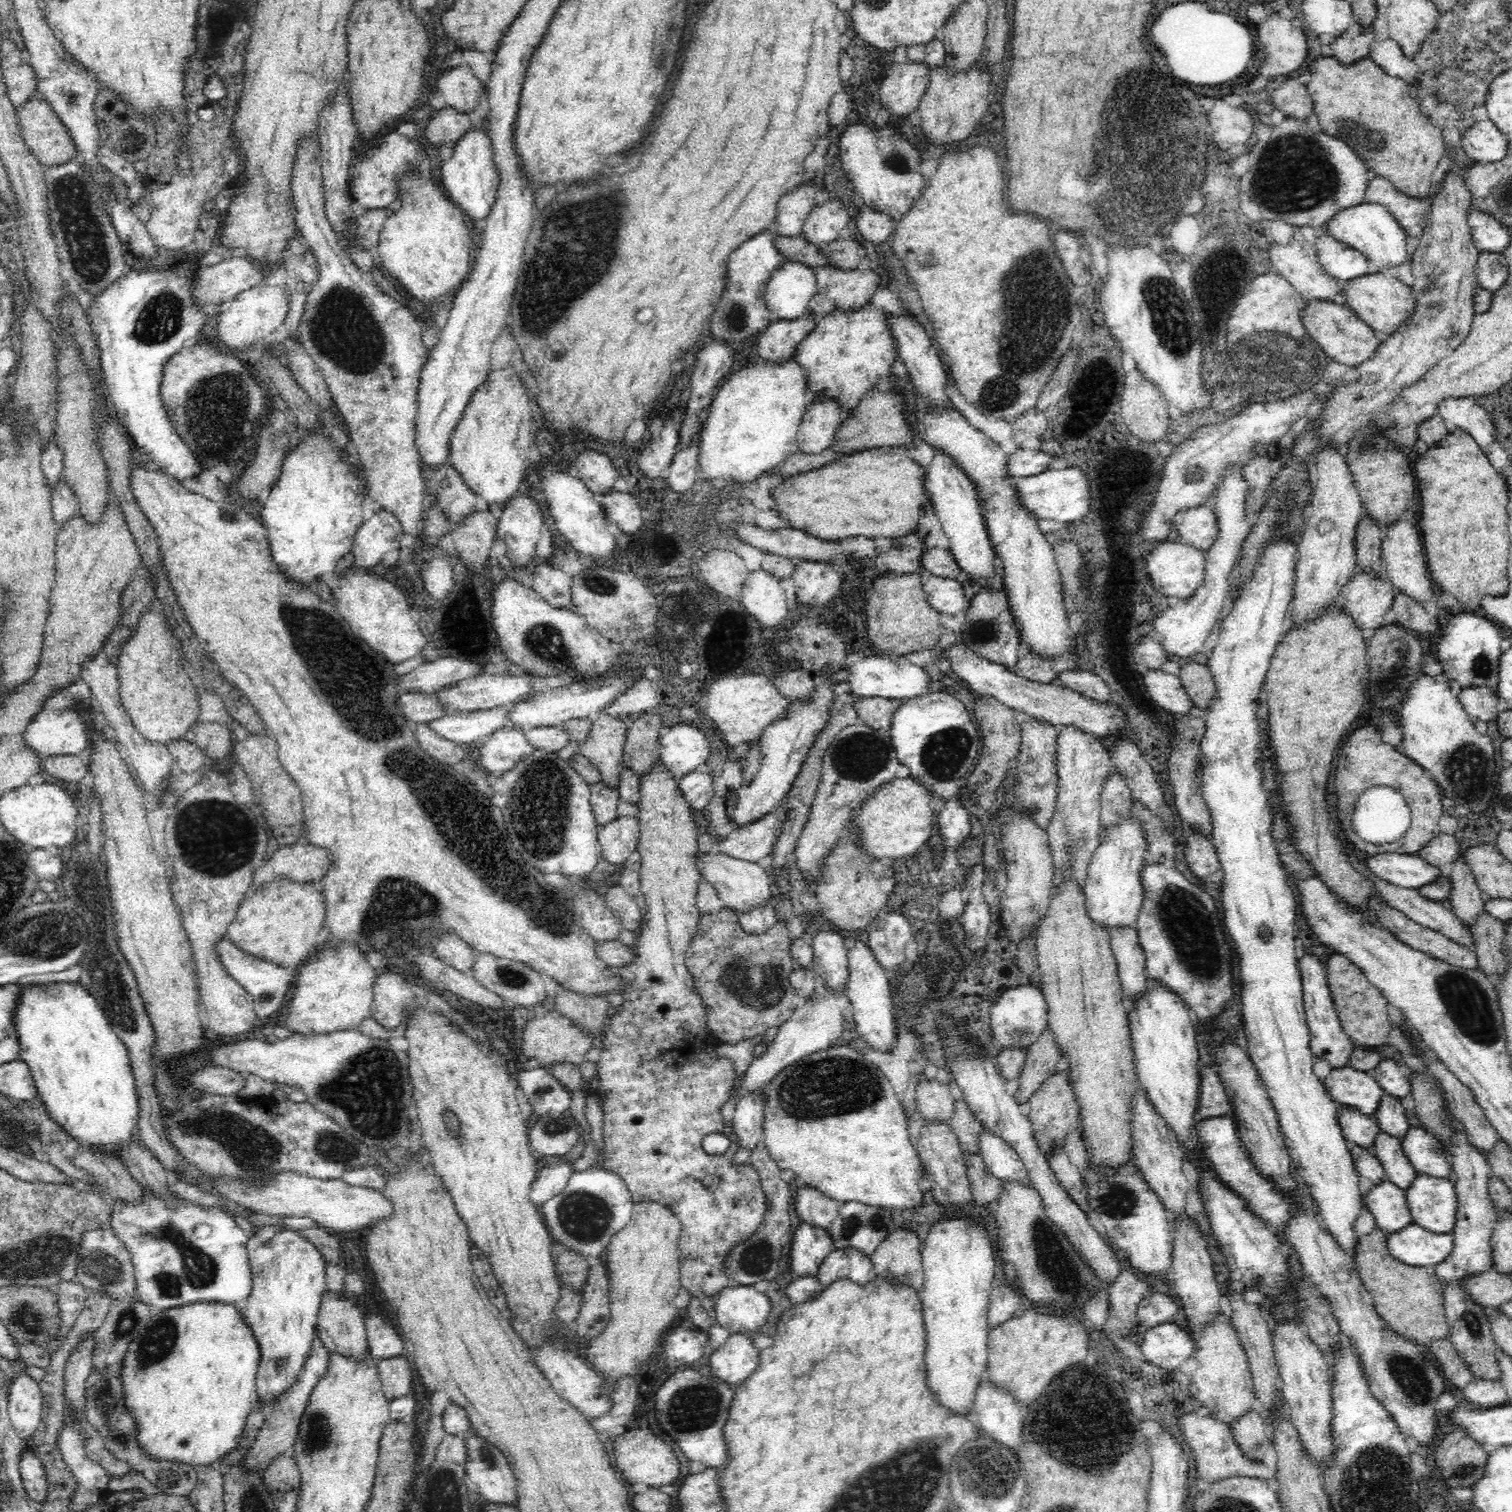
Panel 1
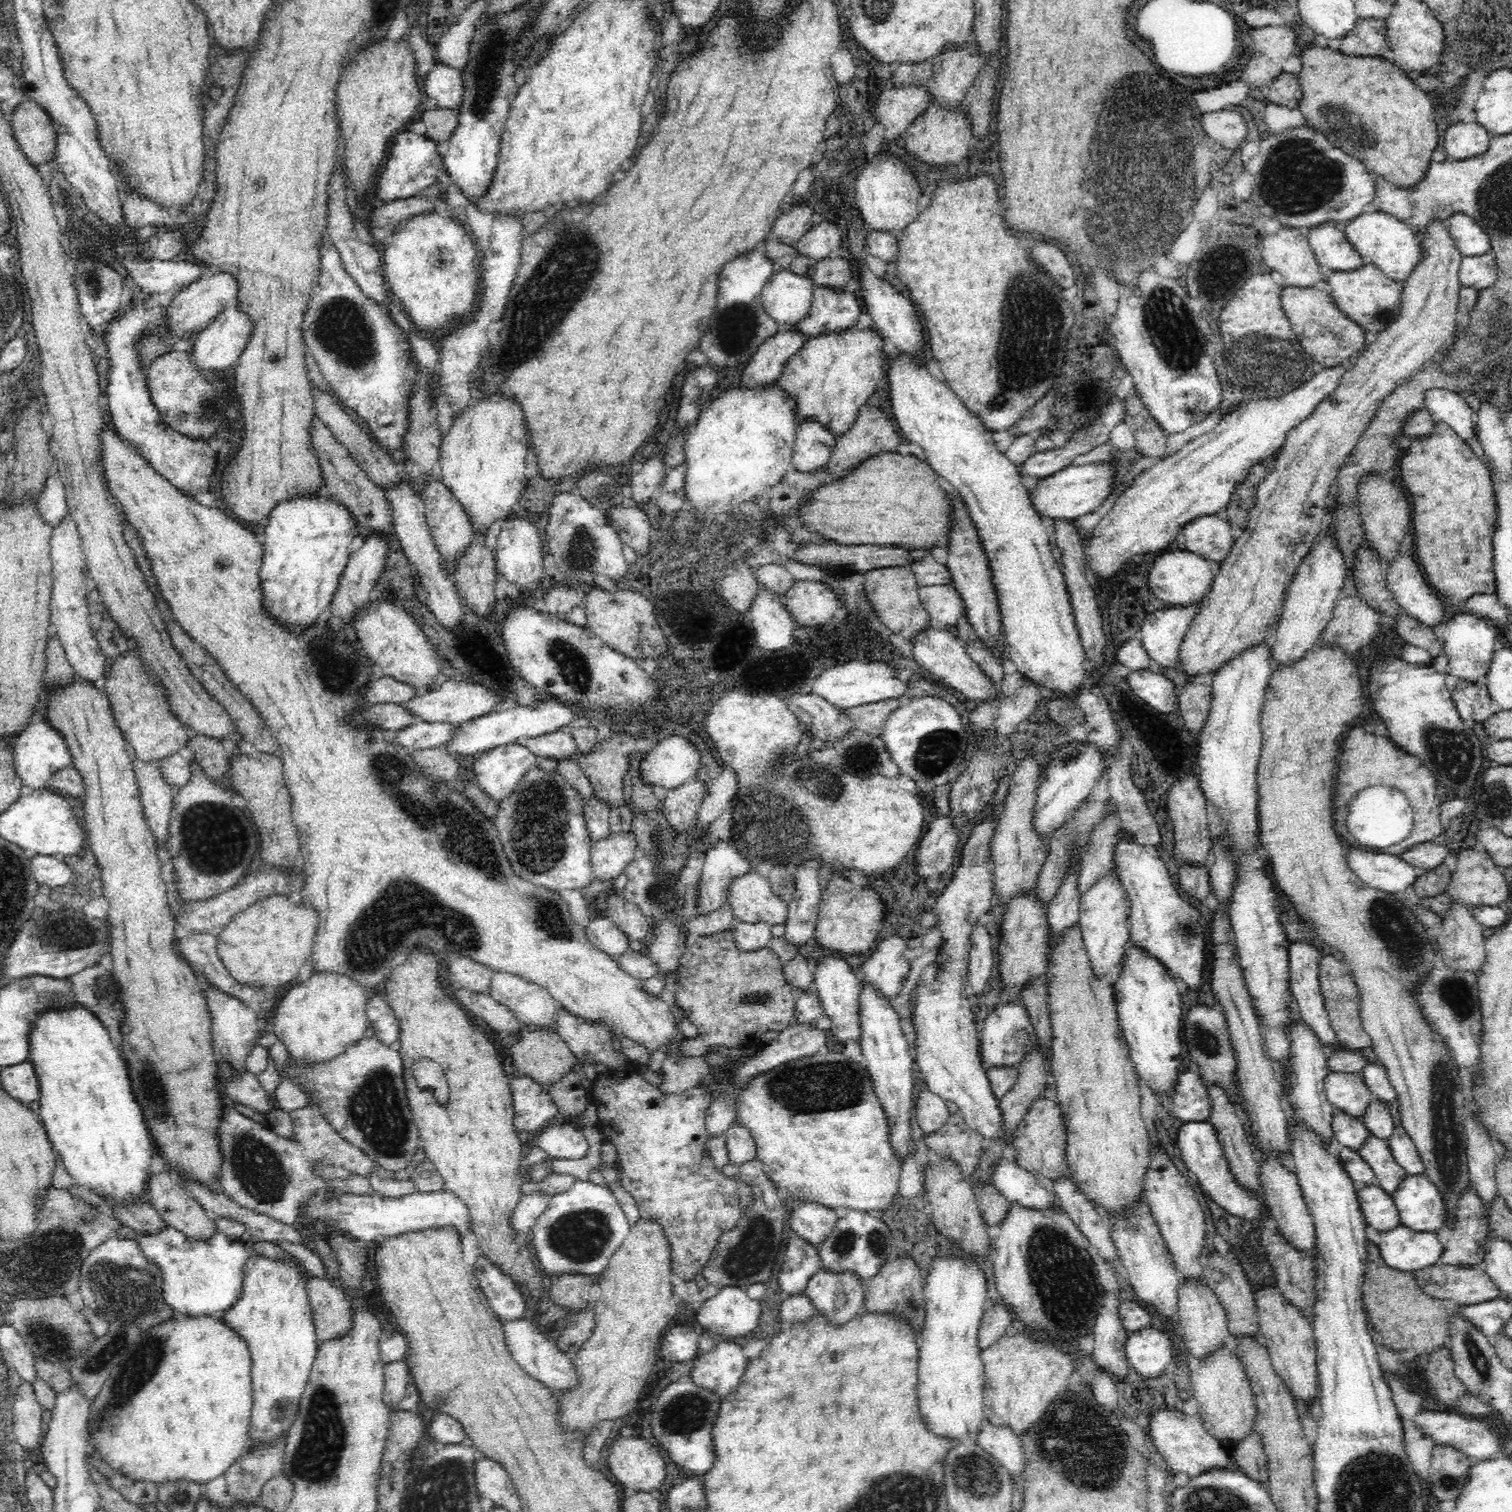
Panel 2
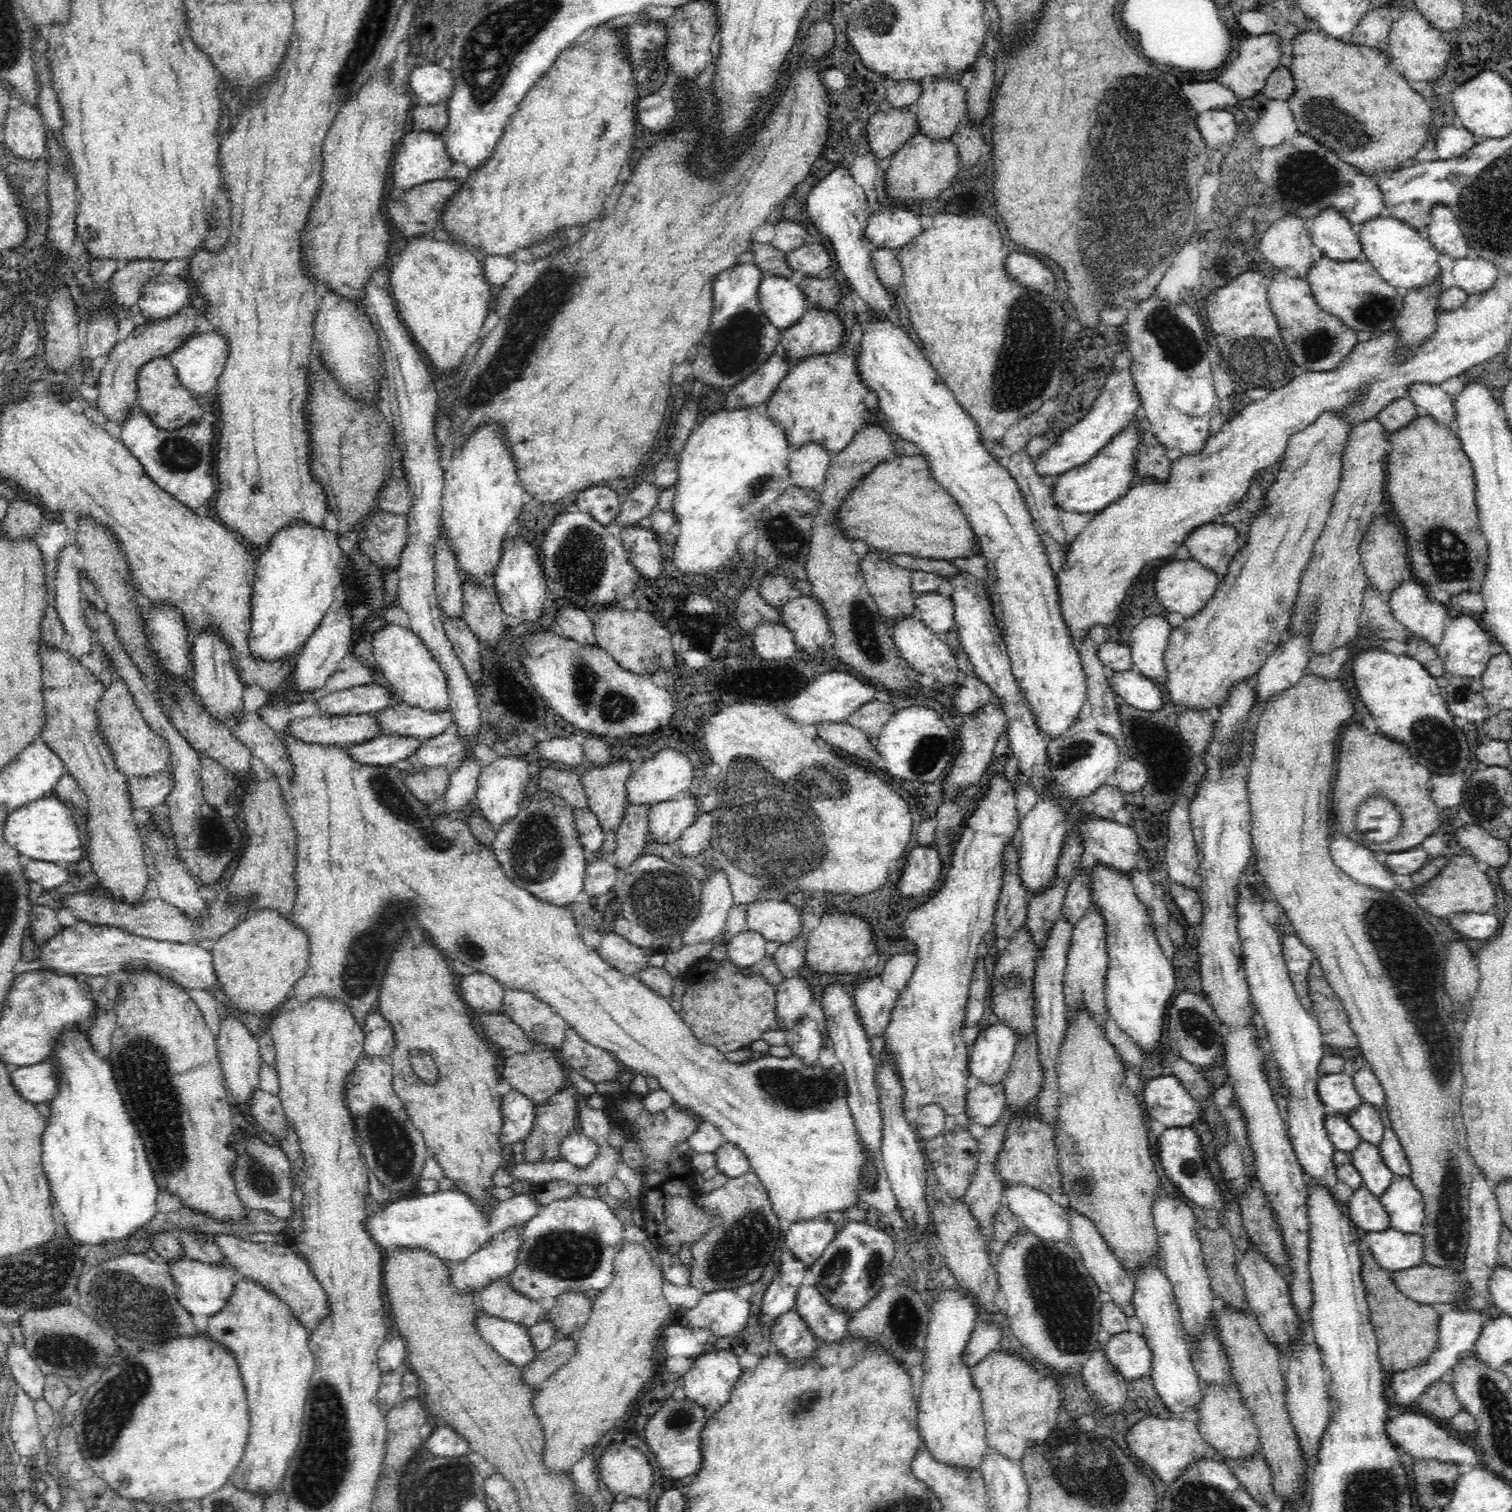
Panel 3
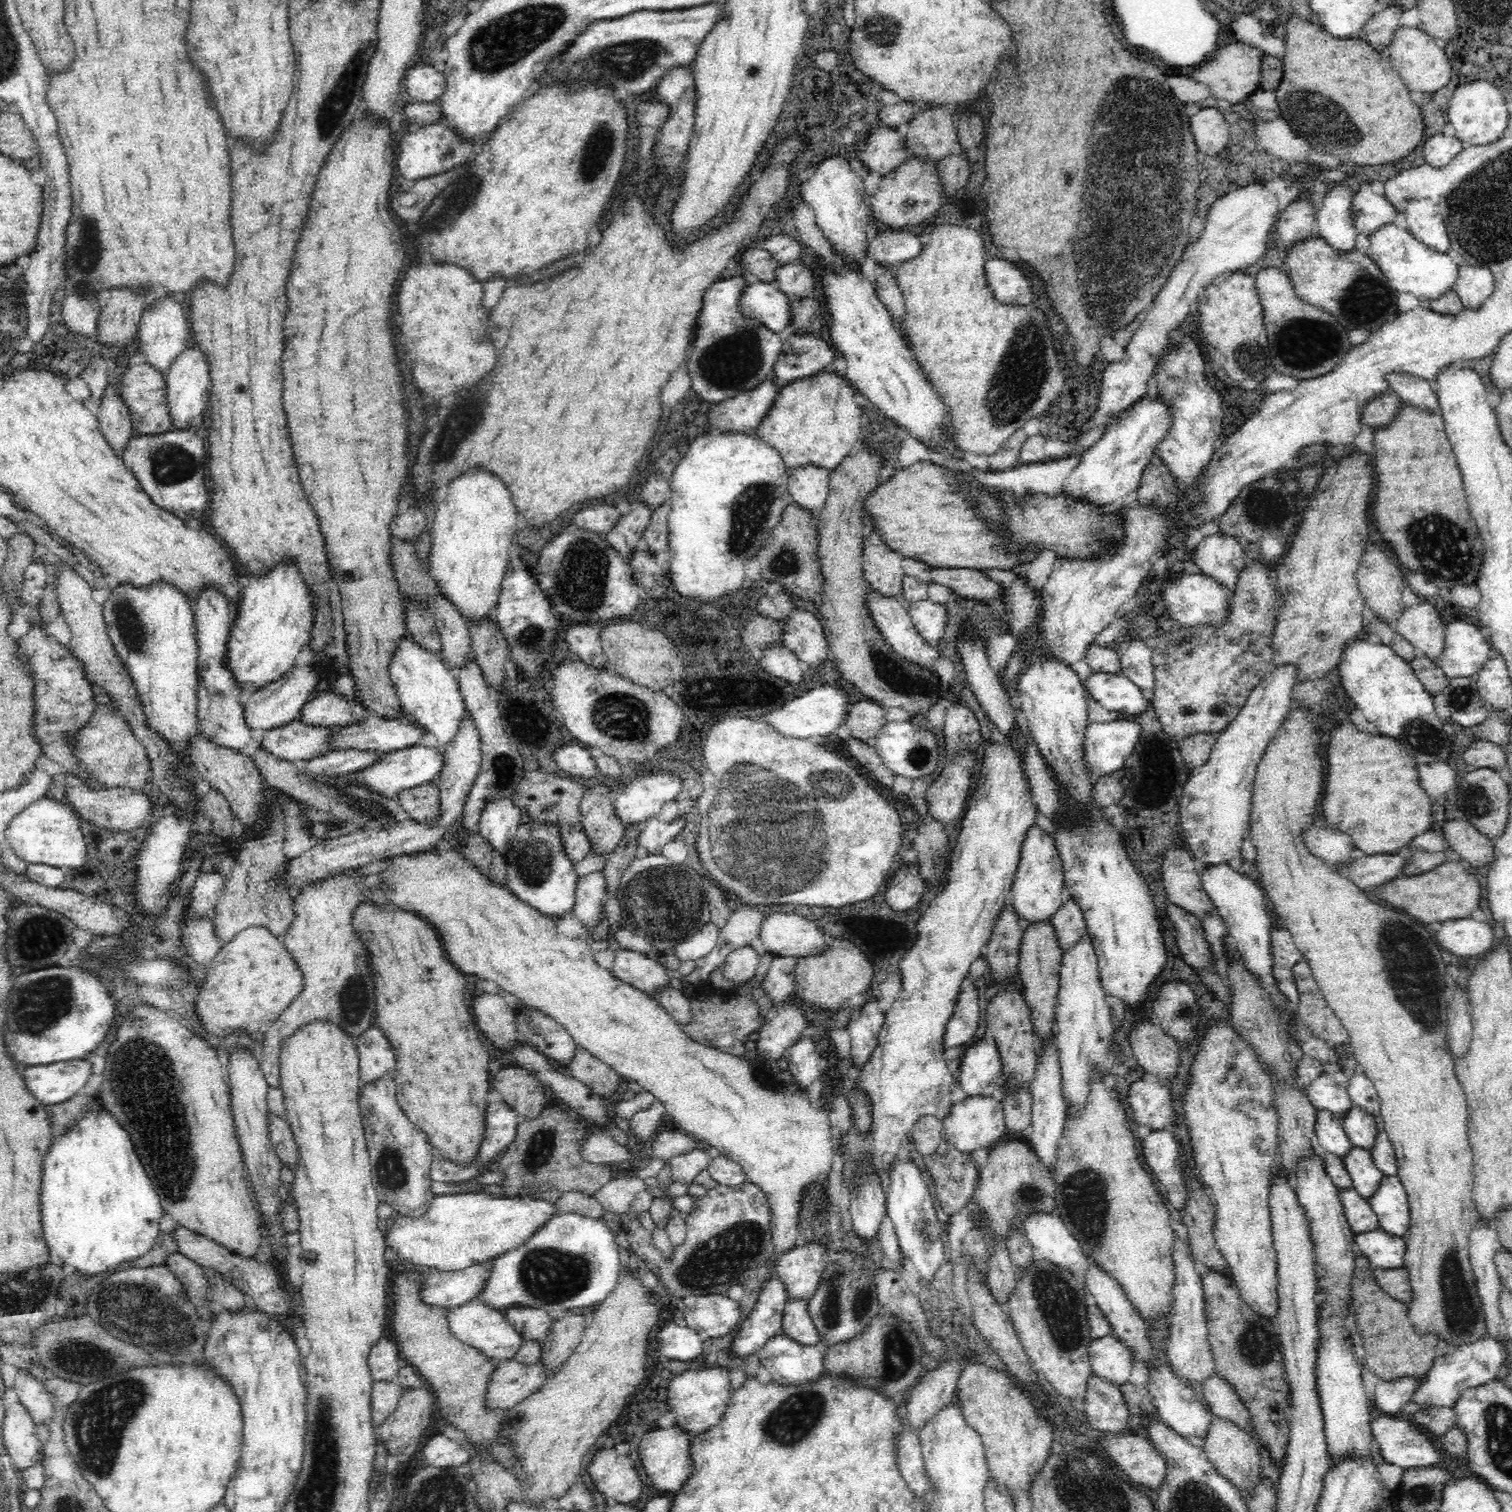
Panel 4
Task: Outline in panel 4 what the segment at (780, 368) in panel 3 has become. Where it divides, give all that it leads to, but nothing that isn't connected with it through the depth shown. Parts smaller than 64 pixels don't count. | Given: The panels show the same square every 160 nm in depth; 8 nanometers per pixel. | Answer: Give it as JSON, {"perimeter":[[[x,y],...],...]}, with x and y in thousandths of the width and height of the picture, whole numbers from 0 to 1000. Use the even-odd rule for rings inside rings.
{"perimeter":[[[509,247],[503,255],[472,267],[468,274],[469,284],[495,285],[501,283],[511,270],[516,257],[513,248]]]}

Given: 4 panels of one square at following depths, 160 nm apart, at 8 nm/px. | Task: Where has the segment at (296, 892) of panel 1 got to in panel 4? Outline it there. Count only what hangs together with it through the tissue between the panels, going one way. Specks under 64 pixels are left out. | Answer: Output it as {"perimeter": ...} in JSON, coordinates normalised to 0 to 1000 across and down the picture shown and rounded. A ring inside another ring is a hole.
{"perimeter":[[[165,612],[148,624],[137,639],[132,652],[130,675],[140,685],[174,683],[190,667],[200,653],[201,644],[193,629],[176,612]]]}

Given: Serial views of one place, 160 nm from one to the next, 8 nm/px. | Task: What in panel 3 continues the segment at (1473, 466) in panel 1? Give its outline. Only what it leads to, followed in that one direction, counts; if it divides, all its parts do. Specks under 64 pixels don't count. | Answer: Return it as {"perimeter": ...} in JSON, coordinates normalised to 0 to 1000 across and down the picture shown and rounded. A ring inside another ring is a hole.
{"perimeter":[[[931,263],[919,267],[911,275],[921,286],[919,292],[921,296],[917,306],[918,321],[916,331],[924,344],[929,347],[934,380],[944,386],[948,386],[960,394],[968,392],[979,392],[984,377],[984,362],[979,349],[976,334],[975,309],[967,296],[967,292],[960,284],[951,280],[947,275],[939,276],[937,269]]]}

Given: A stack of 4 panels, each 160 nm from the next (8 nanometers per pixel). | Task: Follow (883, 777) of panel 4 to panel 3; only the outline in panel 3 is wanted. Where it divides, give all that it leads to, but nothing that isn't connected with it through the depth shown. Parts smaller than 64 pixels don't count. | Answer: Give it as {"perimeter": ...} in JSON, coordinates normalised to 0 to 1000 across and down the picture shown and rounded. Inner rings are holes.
{"perimeter":[[[560,476],[541,477],[538,479],[541,484],[540,489],[546,494],[554,493],[562,500],[571,501],[578,505],[581,499],[579,489],[575,489],[569,481]]]}

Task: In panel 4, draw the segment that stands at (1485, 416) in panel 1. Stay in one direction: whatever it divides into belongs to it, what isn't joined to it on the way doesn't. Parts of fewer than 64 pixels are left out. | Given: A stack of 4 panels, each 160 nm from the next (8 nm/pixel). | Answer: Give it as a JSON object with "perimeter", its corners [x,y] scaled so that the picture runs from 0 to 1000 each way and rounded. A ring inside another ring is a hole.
{"perimeter":[[[919,247],[917,250],[921,259],[923,259],[930,268],[944,273],[953,274],[952,258],[948,258],[947,253],[932,247]]]}

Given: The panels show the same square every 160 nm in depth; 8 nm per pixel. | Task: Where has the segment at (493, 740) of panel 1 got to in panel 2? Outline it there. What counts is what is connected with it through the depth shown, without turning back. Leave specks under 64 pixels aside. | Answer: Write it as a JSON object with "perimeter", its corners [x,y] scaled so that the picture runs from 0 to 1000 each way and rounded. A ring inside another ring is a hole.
{"perimeter":[[[344,490],[328,493],[315,499],[313,512],[317,521],[329,530],[356,503]]]}

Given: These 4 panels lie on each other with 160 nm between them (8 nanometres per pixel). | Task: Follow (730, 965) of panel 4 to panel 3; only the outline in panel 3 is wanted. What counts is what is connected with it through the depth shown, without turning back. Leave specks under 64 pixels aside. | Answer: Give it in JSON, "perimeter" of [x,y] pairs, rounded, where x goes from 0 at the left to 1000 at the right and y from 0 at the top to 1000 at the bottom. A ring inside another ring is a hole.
{"perimeter":[[[499,615],[488,616],[487,619],[483,620],[481,624],[481,631],[483,636],[489,638],[489,640],[495,640],[503,636],[507,631],[506,620]]]}

